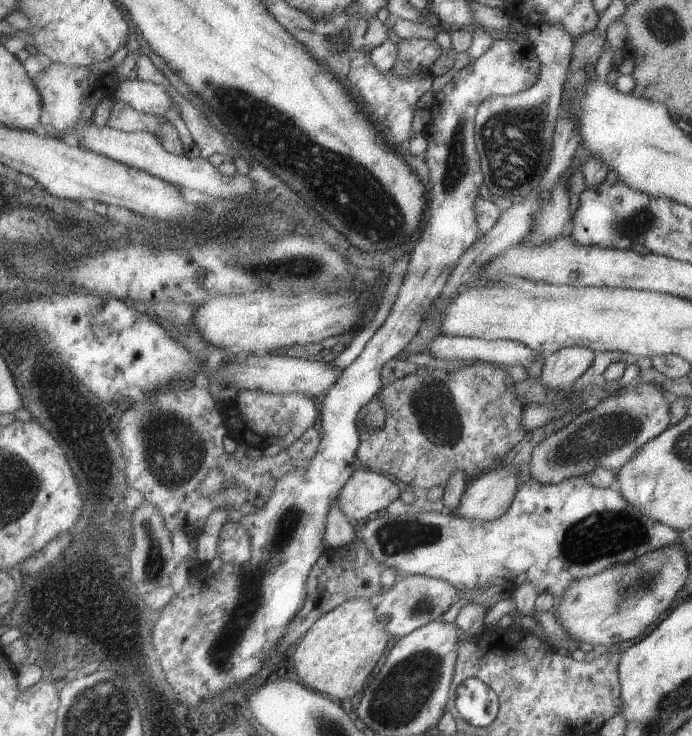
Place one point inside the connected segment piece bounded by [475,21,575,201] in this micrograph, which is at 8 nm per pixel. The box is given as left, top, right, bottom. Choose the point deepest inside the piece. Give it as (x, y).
(513, 133)

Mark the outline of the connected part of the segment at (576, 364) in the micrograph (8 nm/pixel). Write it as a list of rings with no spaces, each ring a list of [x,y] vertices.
[[[564,347],[547,354],[539,380],[551,389],[573,385],[592,364],[596,352],[586,347]]]

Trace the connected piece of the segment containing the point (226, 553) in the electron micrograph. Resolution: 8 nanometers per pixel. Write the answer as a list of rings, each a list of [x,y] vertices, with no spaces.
[[[228,521],[221,534],[219,556],[225,563],[243,565],[253,559],[253,536],[242,522]]]

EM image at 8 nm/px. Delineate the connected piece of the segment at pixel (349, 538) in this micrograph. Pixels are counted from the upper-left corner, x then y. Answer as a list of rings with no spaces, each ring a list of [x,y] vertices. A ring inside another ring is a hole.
[[[340,498],[333,504],[329,512],[326,542],[330,549],[344,548],[357,541],[357,523],[355,523],[341,507]]]

